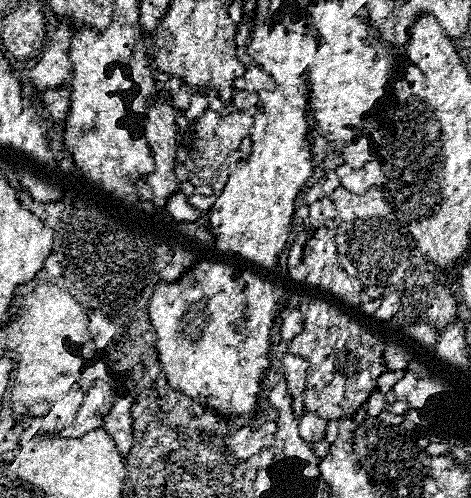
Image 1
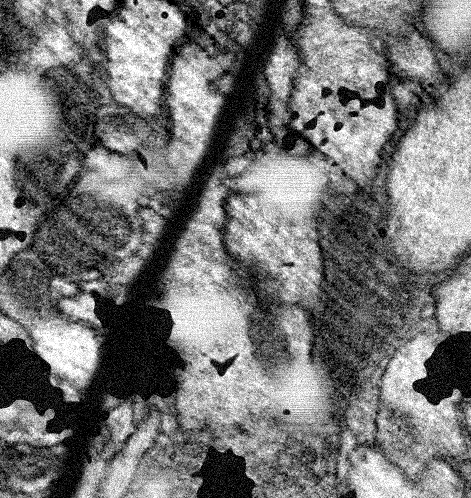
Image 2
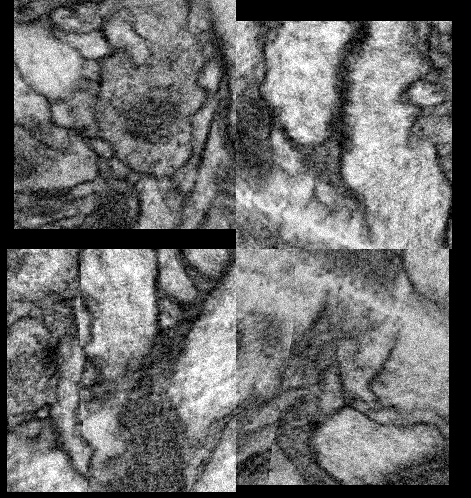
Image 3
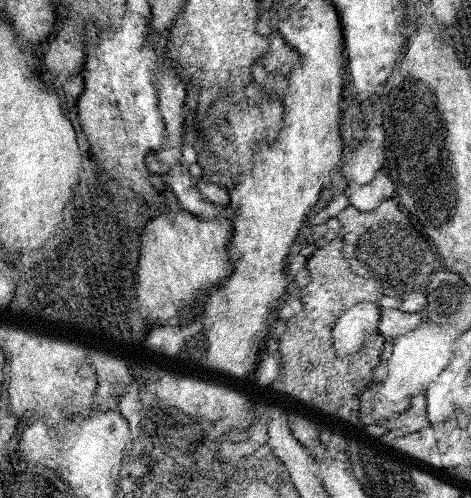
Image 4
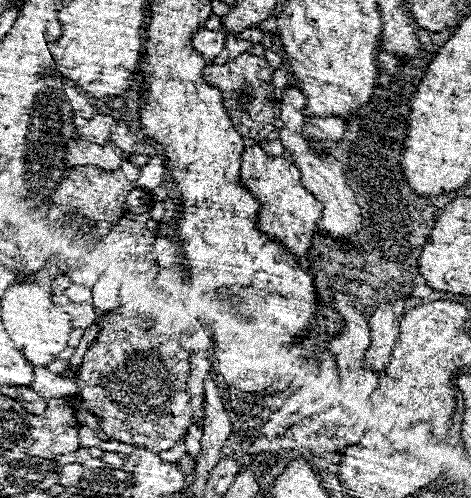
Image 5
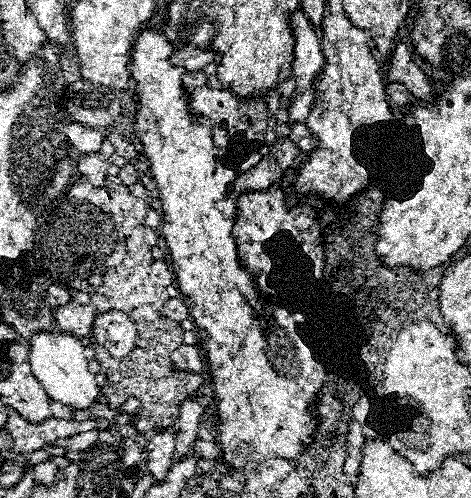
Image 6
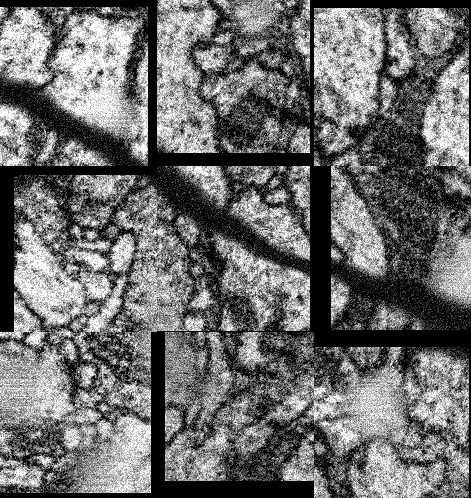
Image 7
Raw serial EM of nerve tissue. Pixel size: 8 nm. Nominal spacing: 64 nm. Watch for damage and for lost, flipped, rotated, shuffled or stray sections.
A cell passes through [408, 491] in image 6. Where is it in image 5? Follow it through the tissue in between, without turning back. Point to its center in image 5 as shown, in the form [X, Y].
[376, 479]

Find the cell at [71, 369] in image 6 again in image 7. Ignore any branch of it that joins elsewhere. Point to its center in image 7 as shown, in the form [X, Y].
[39, 278]

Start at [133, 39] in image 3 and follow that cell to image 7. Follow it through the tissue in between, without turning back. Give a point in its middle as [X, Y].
[122, 254]

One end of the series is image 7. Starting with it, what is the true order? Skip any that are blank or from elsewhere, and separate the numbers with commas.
7, 5, 3, 1, 4, 2, 6

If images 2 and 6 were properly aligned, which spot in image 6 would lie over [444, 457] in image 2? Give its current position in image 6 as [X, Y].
[453, 450]

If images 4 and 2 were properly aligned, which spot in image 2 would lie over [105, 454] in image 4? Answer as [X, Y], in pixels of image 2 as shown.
[370, 483]

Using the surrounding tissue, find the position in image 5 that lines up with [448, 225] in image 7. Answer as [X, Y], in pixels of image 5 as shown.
[422, 198]

